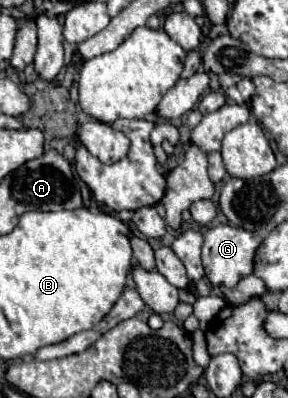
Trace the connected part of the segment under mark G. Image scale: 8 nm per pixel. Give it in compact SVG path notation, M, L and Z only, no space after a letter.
M221 224L211 228L205 234L203 244L203 266L209 282L213 286L227 286L233 288L241 278L249 276L255 266L255 252L263 244L263 238L257 232L247 232L243 228L233 228L229 224Z

